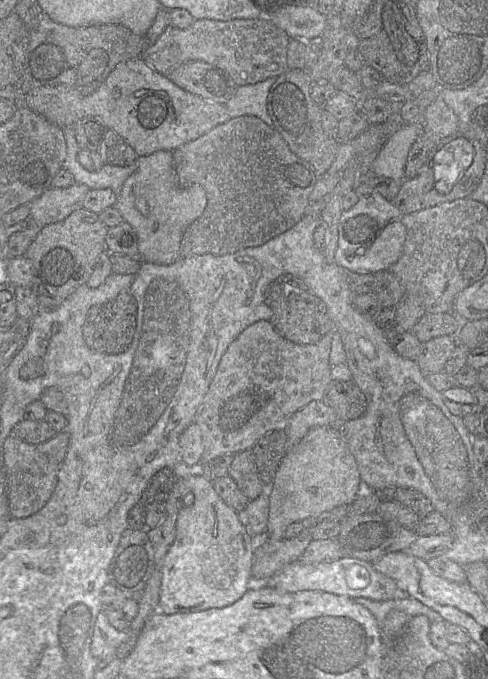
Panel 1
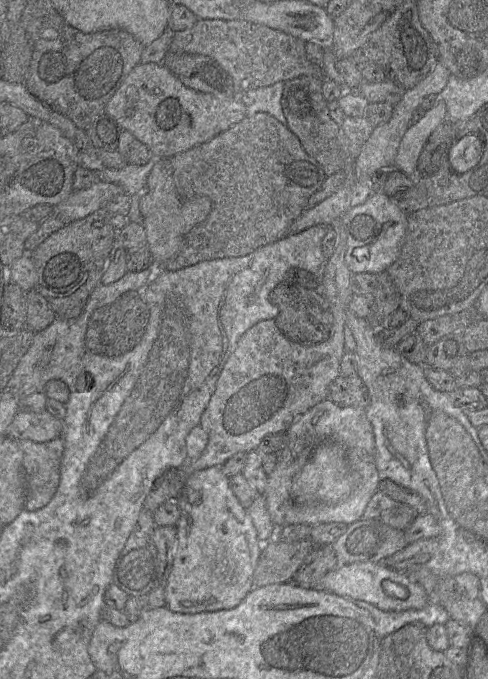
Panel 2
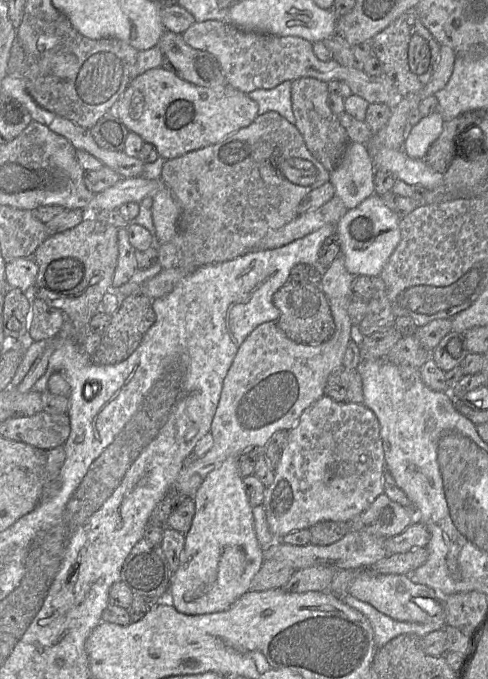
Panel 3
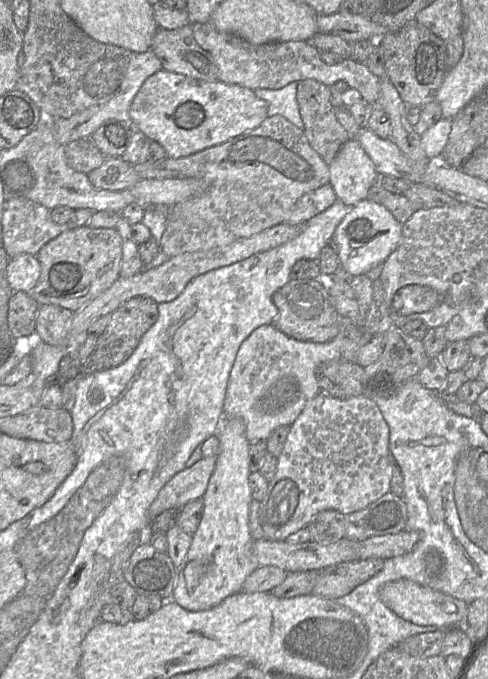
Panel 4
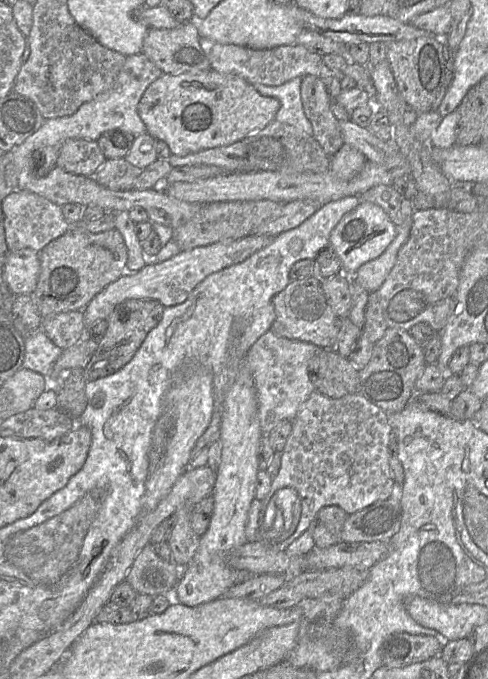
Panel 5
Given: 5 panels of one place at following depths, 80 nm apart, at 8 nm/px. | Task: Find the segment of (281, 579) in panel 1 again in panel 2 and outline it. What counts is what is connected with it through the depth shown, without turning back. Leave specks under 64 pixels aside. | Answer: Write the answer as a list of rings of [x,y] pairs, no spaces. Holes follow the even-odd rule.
[[[355,562],[340,566],[328,572],[314,589],[333,592],[348,600],[366,601],[383,611],[419,610],[429,604],[428,595],[419,583],[410,581],[406,573],[383,563]]]

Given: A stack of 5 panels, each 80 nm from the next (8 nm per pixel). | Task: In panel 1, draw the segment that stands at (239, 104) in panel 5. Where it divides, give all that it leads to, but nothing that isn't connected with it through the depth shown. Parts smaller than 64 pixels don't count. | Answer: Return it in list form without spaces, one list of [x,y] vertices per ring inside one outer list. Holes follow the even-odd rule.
[[[142,58],[119,63],[90,95],[82,95],[65,86],[42,86],[23,96],[23,106],[62,131],[64,128],[73,128],[82,118],[99,118],[133,148],[138,157],[159,150],[174,151],[230,119],[225,104],[205,100],[181,89],[148,66]]]

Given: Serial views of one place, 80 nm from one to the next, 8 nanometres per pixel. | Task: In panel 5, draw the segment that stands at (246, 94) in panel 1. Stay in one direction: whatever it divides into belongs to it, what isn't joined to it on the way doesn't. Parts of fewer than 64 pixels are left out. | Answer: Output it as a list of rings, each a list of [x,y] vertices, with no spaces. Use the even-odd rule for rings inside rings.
[[[295,77],[279,86],[254,85],[256,90],[263,96],[274,97],[280,102],[280,108],[275,120],[296,127],[298,130],[312,136],[313,128],[306,117],[301,101],[302,77]]]

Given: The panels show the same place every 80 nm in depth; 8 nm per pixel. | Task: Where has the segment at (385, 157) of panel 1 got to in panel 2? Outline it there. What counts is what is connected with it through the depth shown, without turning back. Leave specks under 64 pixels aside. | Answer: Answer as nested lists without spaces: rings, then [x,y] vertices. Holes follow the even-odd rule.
[[[443,101],[425,112],[415,124],[405,132],[392,165],[408,177],[416,176],[416,167],[421,151],[432,132],[447,119],[447,109]]]

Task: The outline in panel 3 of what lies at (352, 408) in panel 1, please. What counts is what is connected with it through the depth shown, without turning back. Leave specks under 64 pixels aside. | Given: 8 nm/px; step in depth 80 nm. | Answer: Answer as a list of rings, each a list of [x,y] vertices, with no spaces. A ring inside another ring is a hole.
[[[338,368],[328,377],[325,396],[339,403],[357,403],[364,401],[362,378],[357,369]]]

